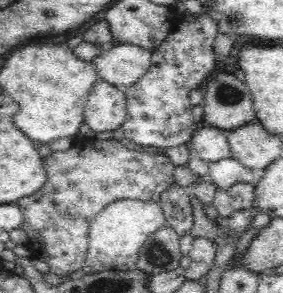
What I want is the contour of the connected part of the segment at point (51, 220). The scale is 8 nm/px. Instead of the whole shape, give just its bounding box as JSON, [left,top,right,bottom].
[16,139,174,277]

